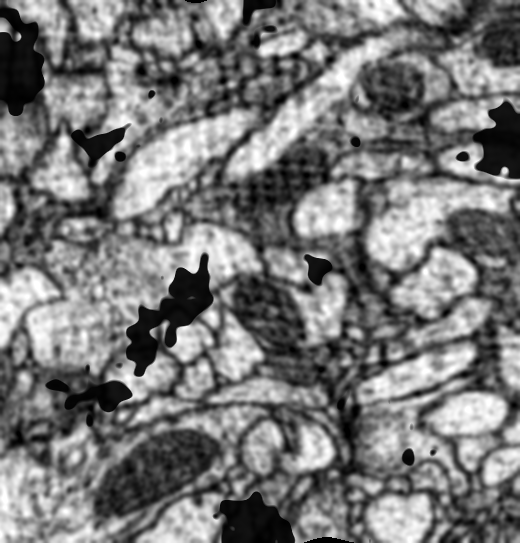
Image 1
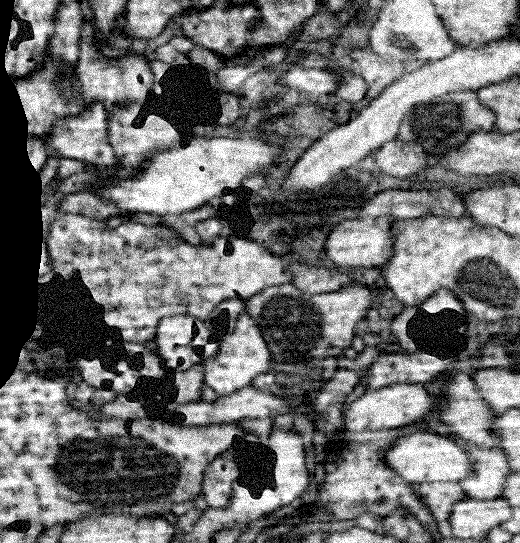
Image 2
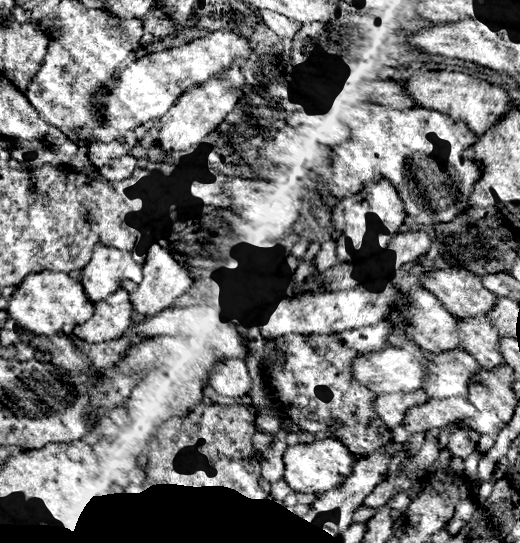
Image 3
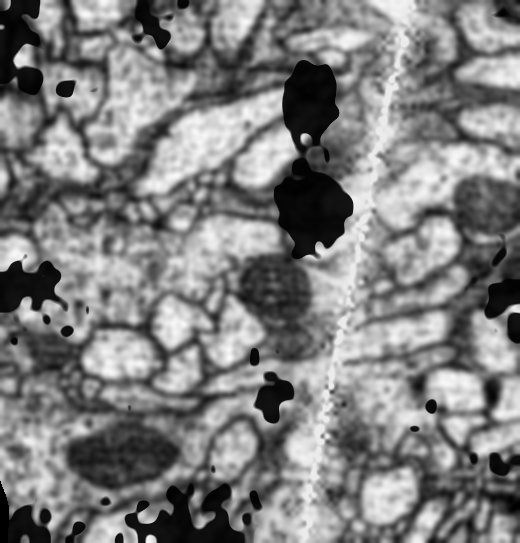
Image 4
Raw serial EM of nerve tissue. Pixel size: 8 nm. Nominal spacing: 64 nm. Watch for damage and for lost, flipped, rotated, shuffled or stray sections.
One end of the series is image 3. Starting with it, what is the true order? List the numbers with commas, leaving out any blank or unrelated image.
3, 4, 1, 2

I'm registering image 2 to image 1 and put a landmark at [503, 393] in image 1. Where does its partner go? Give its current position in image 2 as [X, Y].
[468, 447]

